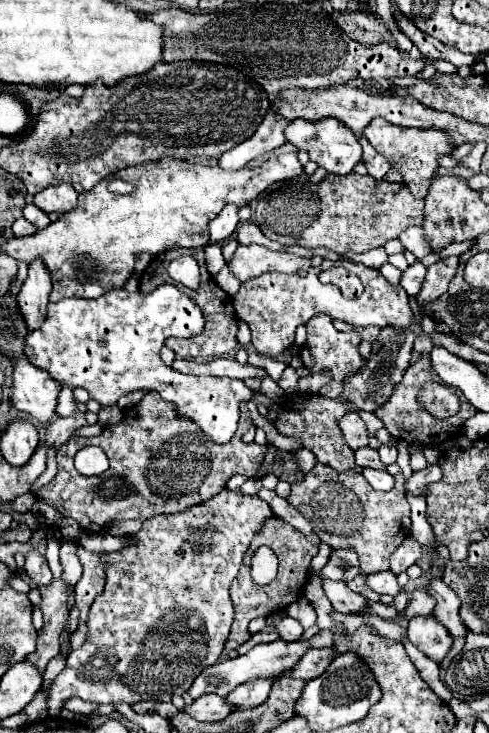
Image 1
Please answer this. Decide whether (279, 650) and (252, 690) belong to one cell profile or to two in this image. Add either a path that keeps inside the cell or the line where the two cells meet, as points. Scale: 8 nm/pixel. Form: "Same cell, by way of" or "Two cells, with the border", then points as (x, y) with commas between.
Two cells, with the border (227, 697), (229, 692), (237, 689), (237, 686), (244, 685), (246, 681), (250, 681), (253, 678), (271, 677), (274, 679)

